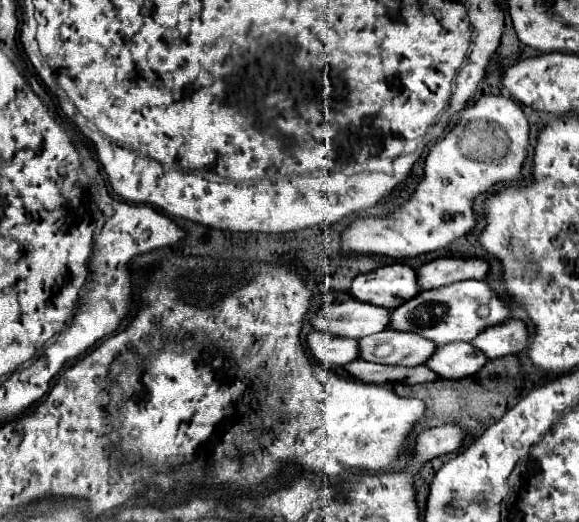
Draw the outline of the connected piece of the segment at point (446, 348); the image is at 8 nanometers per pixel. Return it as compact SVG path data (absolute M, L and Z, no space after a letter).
M453 343L439 347L423 365L433 369L433 373L437 373L441 379L463 379L475 375L485 361L487 357L473 349L471 343Z

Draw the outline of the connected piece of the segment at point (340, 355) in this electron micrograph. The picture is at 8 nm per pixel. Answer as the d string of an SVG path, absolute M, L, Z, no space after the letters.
M313 331L307 335L307 349L325 365L341 367L357 357L357 343L353 339L331 337L325 331Z

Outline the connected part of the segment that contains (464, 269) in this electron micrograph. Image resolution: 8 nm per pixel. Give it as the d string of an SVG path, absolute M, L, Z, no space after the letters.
M441 257L415 269L419 289L439 289L467 279L485 279L489 267L483 259Z

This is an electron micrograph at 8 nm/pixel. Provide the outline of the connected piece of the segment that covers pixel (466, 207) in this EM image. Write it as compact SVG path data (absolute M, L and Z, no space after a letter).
M481 95L473 105L469 105L467 109L465 109L465 113L463 115L459 115L457 119L461 119L461 121L455 121L455 123L451 123L449 125L449 131L447 131L447 135L443 137L443 139L439 139L431 149L429 149L429 153L427 153L427 159L425 159L425 171L423 171L423 179L421 179L421 183L417 185L417 189L415 189L415 193L411 195L411 199L407 199L401 207L397 207L395 211L391 211L391 213L387 213L387 215L383 215L383 217L359 217L359 219L355 219L343 233L341 233L341 255L381 255L381 257L387 257L387 259L407 259L407 257L417 257L417 255L423 255L423 253L431 253L431 251L437 251L437 249L441 249L441 247L445 247L445 245L449 245L451 241L455 241L457 237L461 237L461 235L465 235L465 233L469 233L469 231L473 231L473 227L475 227L475 215L473 215L473 199L477 197L477 195L483 195L483 193L487 193L495 183L509 183L509 181L515 181L515 179L519 179L521 177L521 165L525 163L525 157L527 157L527 145L529 145L529 123L527 123L527 117L525 117L525 113L523 113L523 109L513 101L513 99L507 99L507 97L501 97L501 95Z

